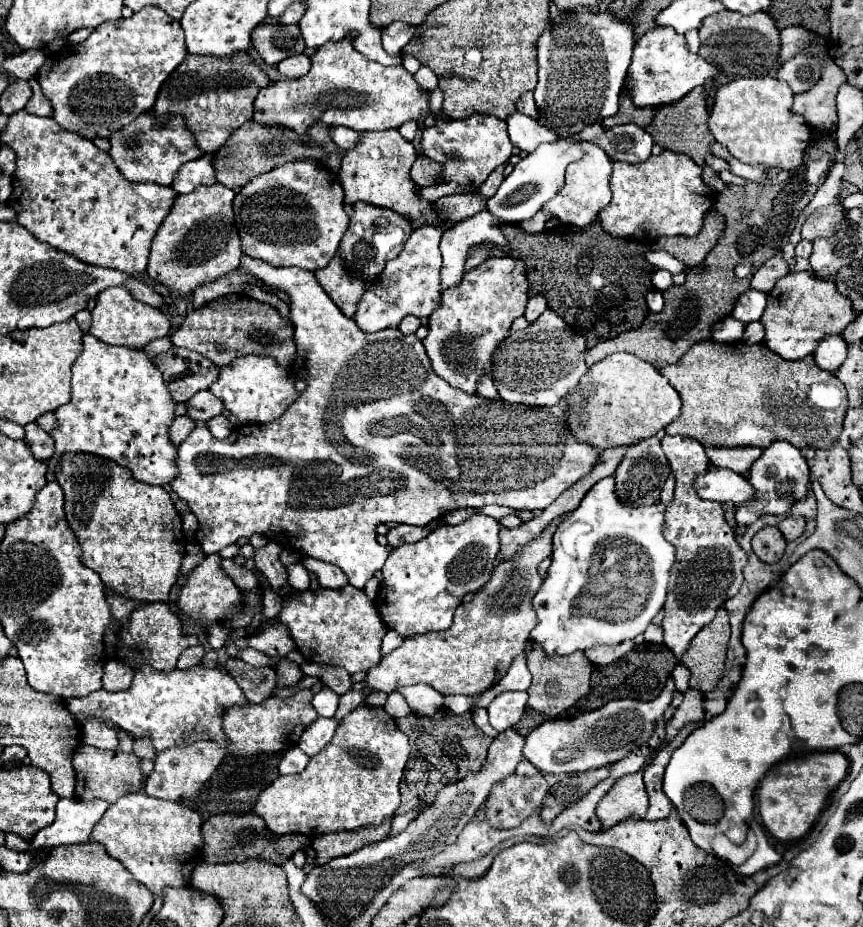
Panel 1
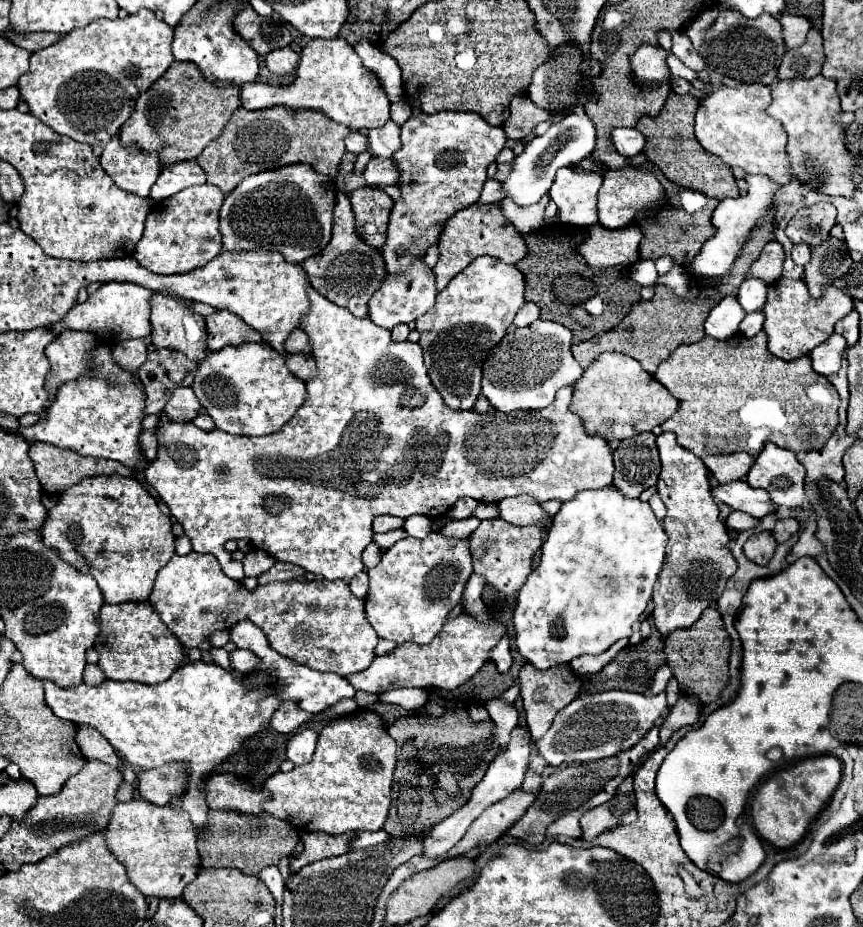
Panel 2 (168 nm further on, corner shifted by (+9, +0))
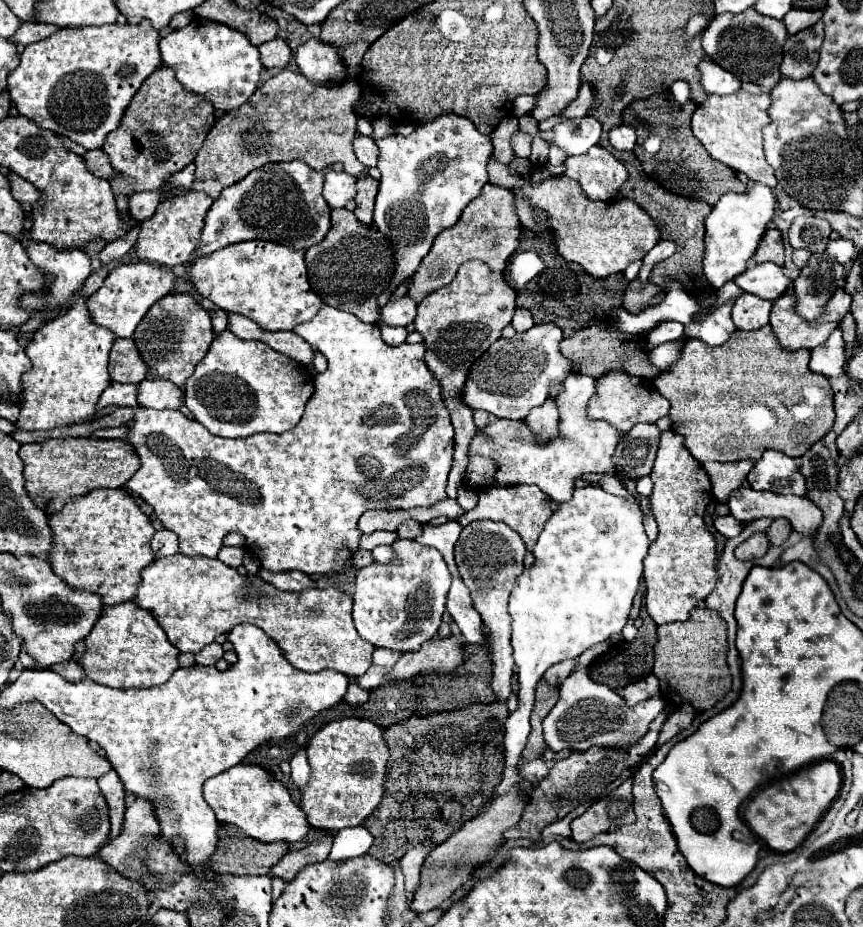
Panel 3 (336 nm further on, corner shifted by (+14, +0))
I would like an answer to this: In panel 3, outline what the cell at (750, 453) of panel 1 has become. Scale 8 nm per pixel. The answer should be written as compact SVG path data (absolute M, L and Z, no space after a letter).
M708 461L708 463L704 463L704 469L712 481L714 497L724 503L728 499L730 491L734 491L742 485L742 481L750 473L752 465L754 465L752 461L734 461L734 463Z

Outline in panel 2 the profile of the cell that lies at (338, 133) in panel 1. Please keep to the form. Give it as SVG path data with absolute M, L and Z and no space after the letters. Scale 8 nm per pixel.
M357 131L349 133L349 137L345 139L345 145L347 145L347 151L351 151L351 153L355 153L355 155L369 151L369 141L367 141L367 135L357 133Z

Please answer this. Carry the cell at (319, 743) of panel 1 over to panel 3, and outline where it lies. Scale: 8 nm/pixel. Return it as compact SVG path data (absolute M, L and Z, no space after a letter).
M300 749L292 759L290 759L290 767L292 767L292 781L294 785L302 787L306 785L308 777L310 777L310 765L308 765L308 757L306 757L306 749Z

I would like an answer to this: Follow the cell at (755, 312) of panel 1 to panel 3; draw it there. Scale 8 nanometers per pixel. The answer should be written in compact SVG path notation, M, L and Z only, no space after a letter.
M760 263L754 265L752 269L744 271L734 279L734 283L750 295L756 295L760 299L776 299L784 291L790 289L790 279L784 275L782 267L774 263Z

